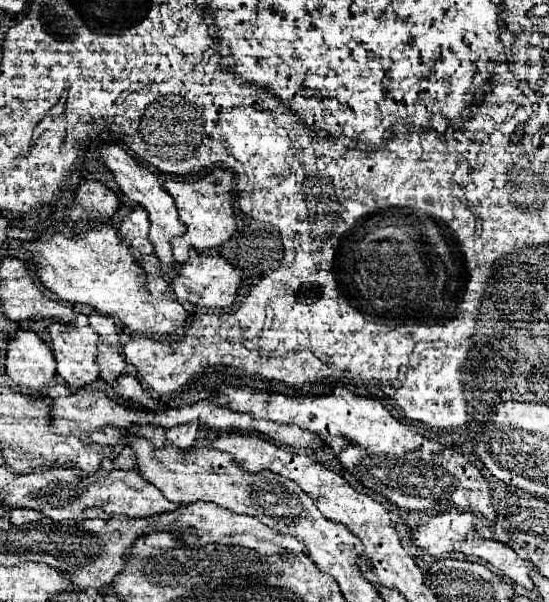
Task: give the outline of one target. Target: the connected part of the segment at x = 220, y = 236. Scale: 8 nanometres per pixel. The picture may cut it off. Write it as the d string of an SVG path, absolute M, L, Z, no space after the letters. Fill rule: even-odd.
M214 168L200 178L166 180L164 188L176 202L178 218L186 224L186 234L174 240L174 258L178 263L182 264L188 260L191 248L204 252L204 250L220 246L222 242L230 240L236 234L238 226L236 226L236 214L234 214L236 196L234 196L234 174L232 172Z

